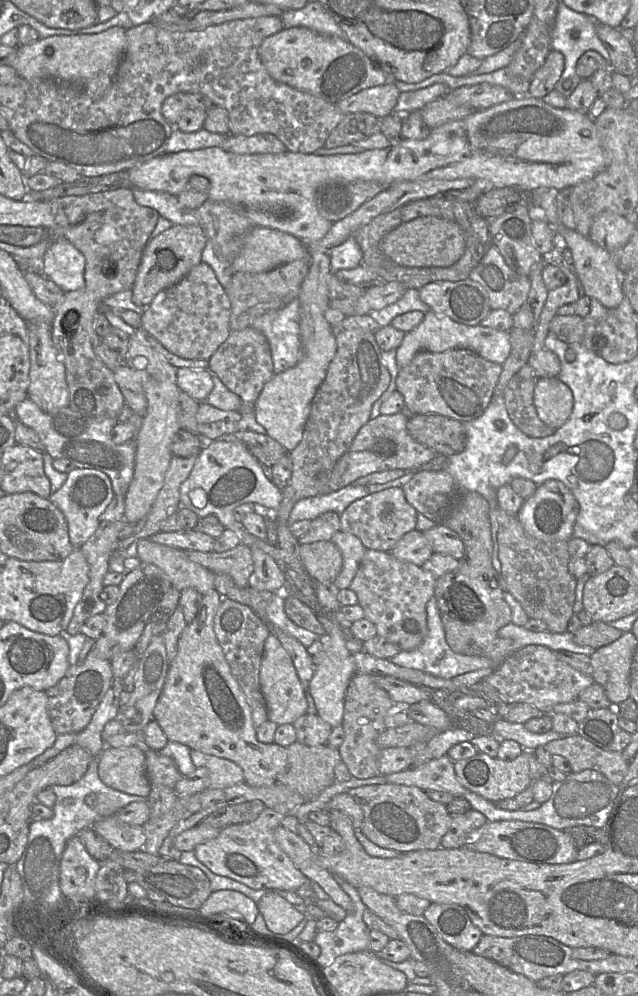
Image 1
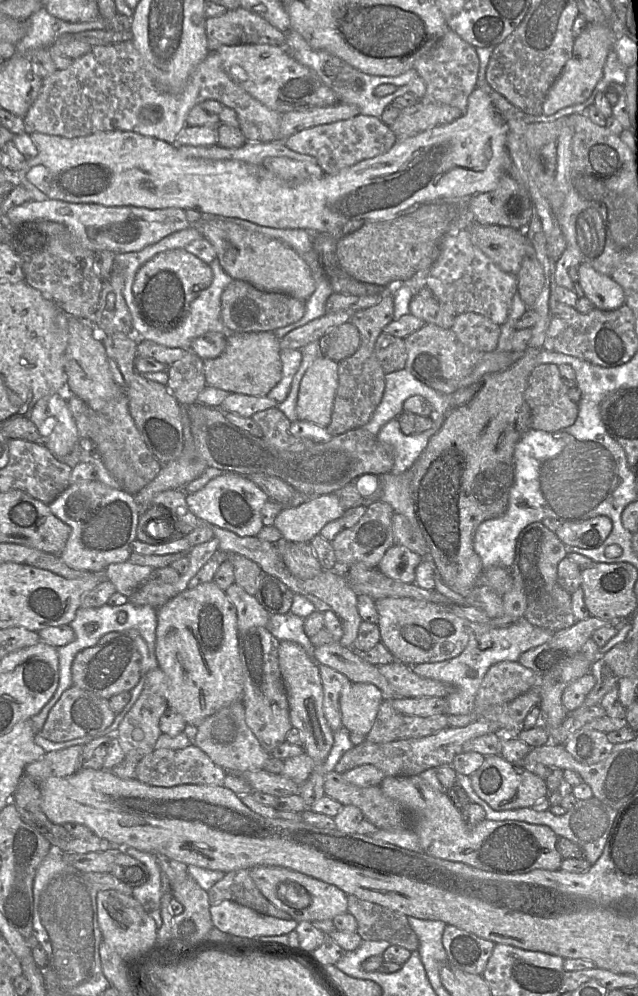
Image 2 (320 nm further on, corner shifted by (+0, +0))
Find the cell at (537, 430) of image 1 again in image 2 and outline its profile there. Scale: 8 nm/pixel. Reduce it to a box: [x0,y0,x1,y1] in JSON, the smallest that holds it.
[524,364,578,432]

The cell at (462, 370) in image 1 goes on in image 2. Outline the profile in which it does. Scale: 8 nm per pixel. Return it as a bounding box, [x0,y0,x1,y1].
[404,324,486,395]

